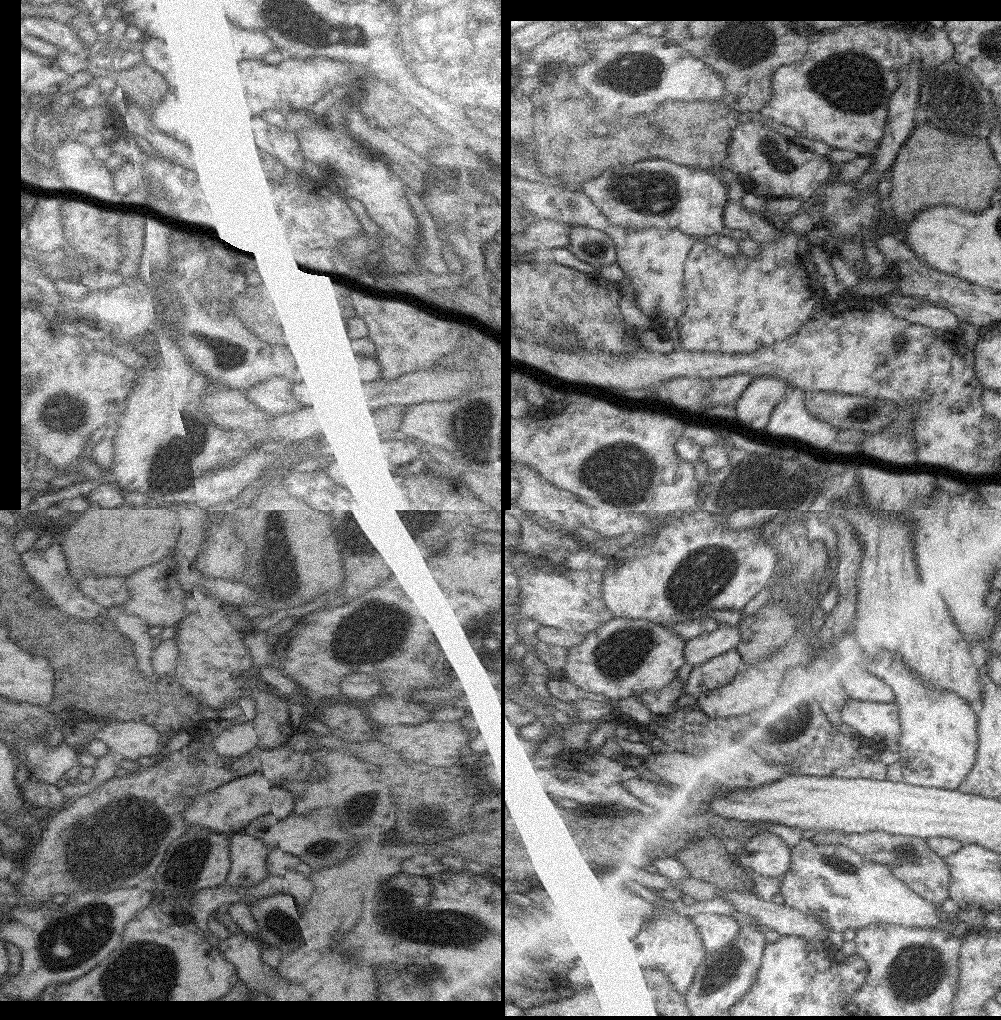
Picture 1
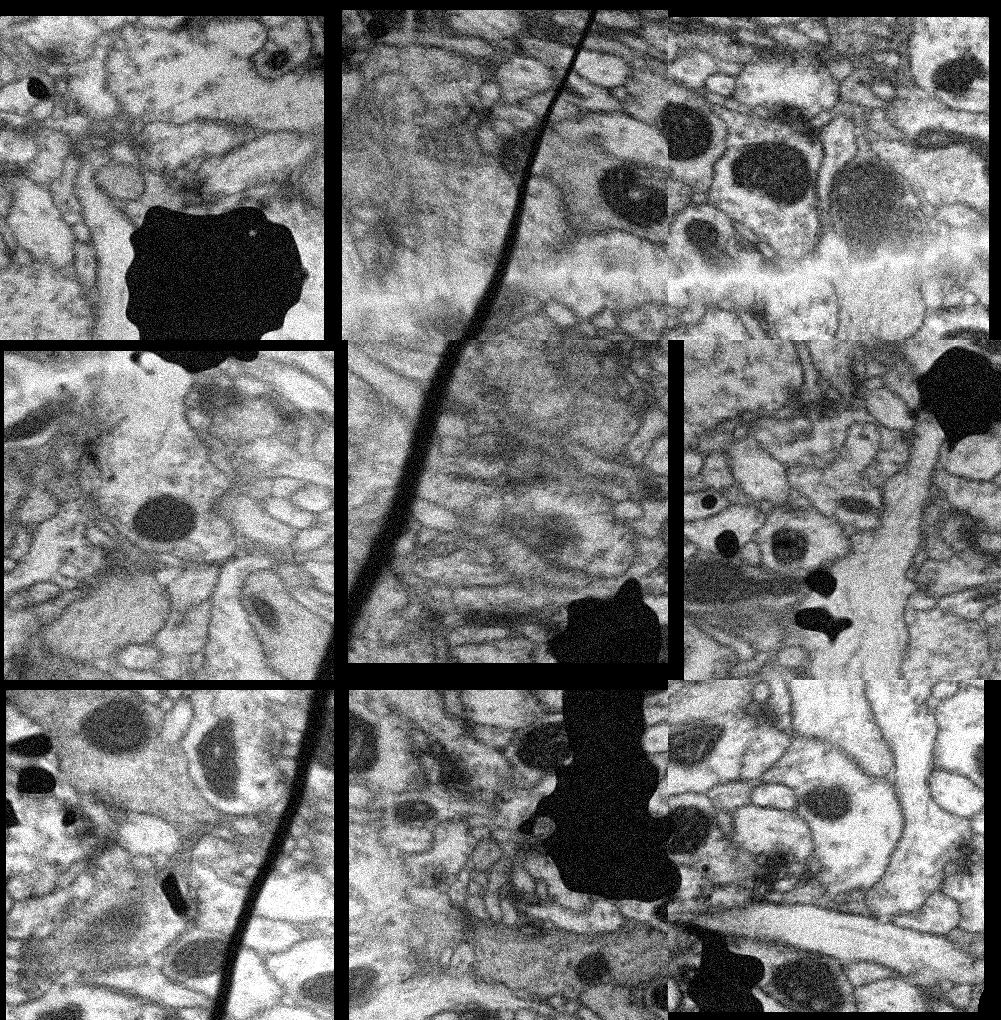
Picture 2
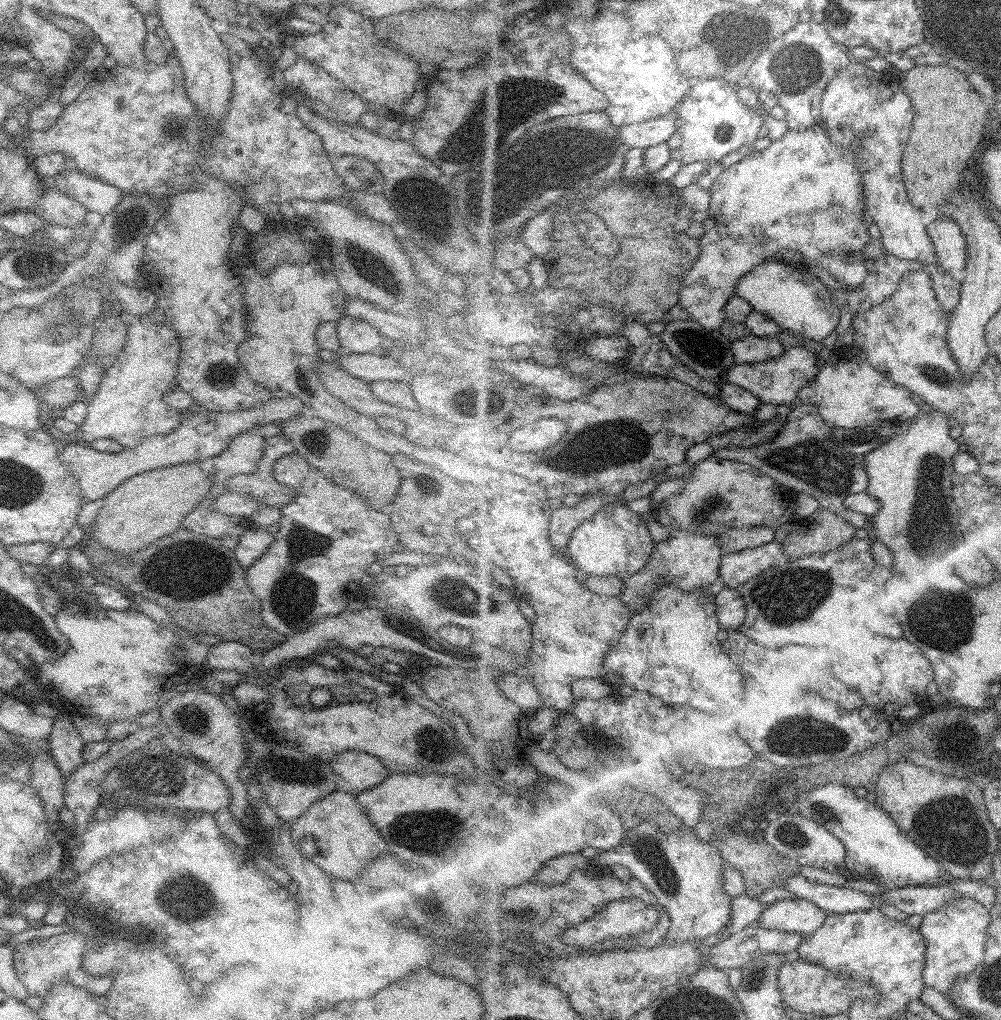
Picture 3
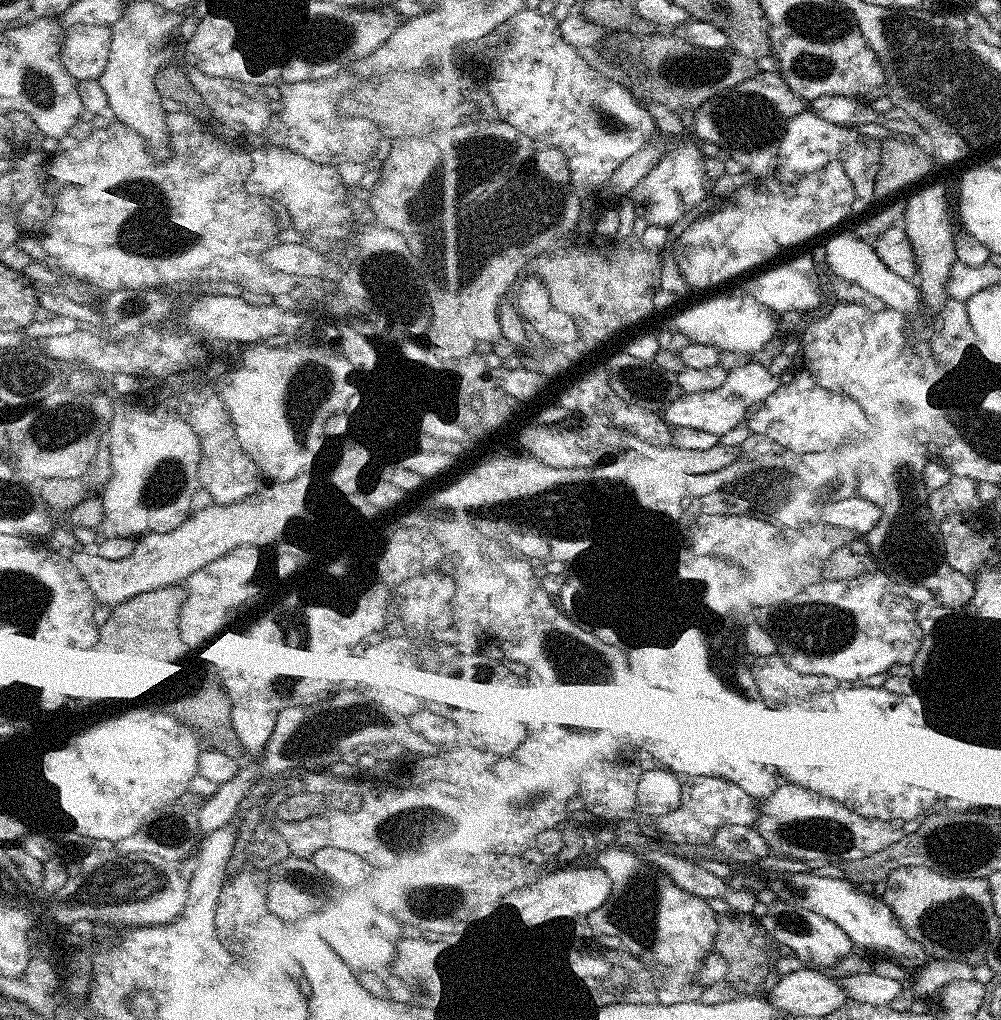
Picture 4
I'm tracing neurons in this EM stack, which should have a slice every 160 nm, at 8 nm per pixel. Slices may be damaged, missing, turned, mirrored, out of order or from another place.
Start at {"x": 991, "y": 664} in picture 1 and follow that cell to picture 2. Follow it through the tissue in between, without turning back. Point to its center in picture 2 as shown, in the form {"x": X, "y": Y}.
{"x": 960, "y": 795}

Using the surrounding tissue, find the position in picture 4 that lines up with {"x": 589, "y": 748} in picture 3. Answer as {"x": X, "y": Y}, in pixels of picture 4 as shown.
{"x": 591, "y": 810}

